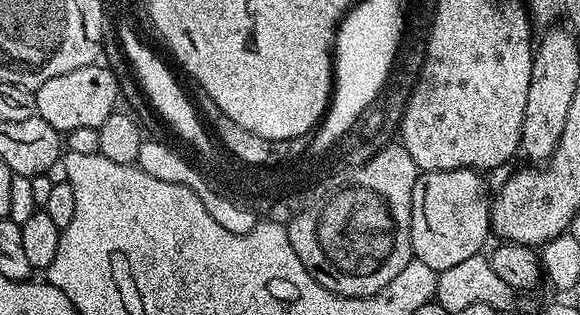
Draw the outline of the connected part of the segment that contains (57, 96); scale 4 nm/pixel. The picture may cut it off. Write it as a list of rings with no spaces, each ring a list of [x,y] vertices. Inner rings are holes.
[[[95,64],[76,68],[72,72],[64,72],[64,76],[52,76],[52,80],[44,80],[44,84],[40,84],[33,91],[37,117],[52,124],[52,128],[56,128],[59,132],[69,132],[76,128],[98,127],[104,124],[104,120],[108,120],[108,116],[115,113],[117,107],[114,105],[118,102],[118,78],[108,67],[102,65]]]

